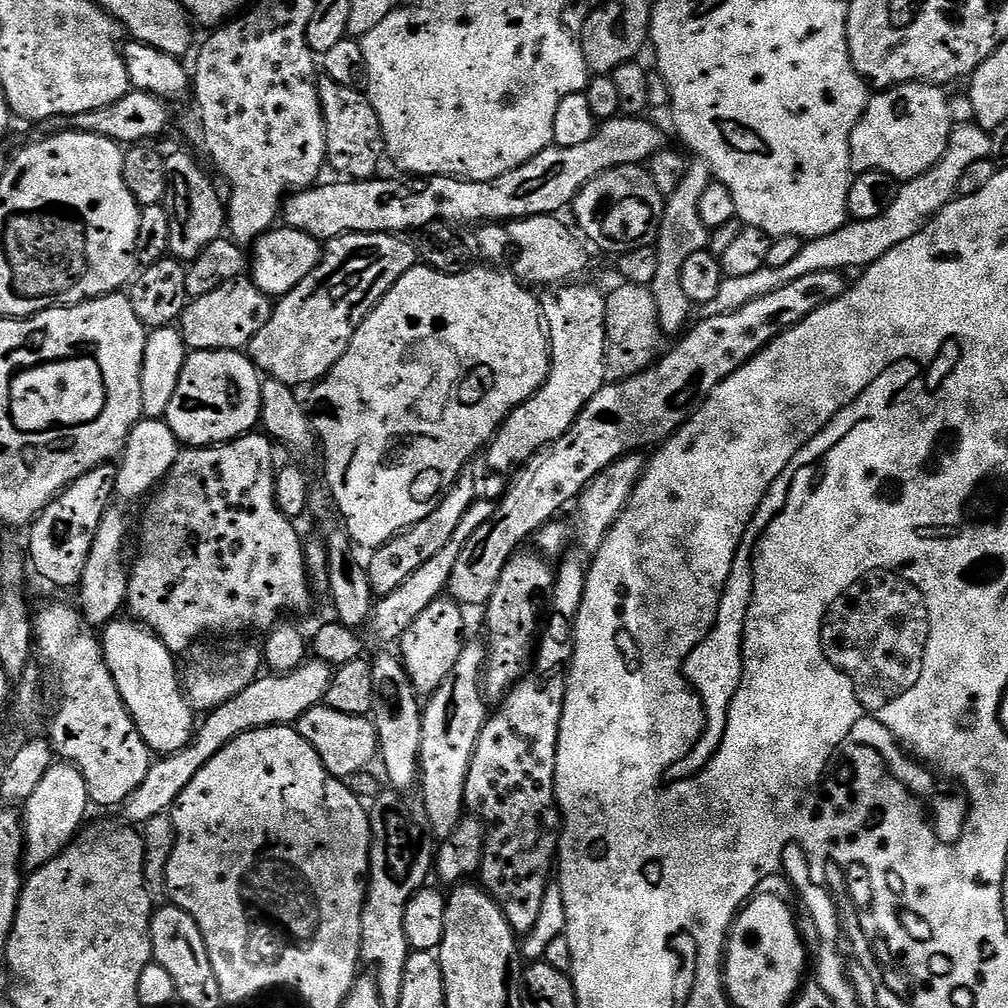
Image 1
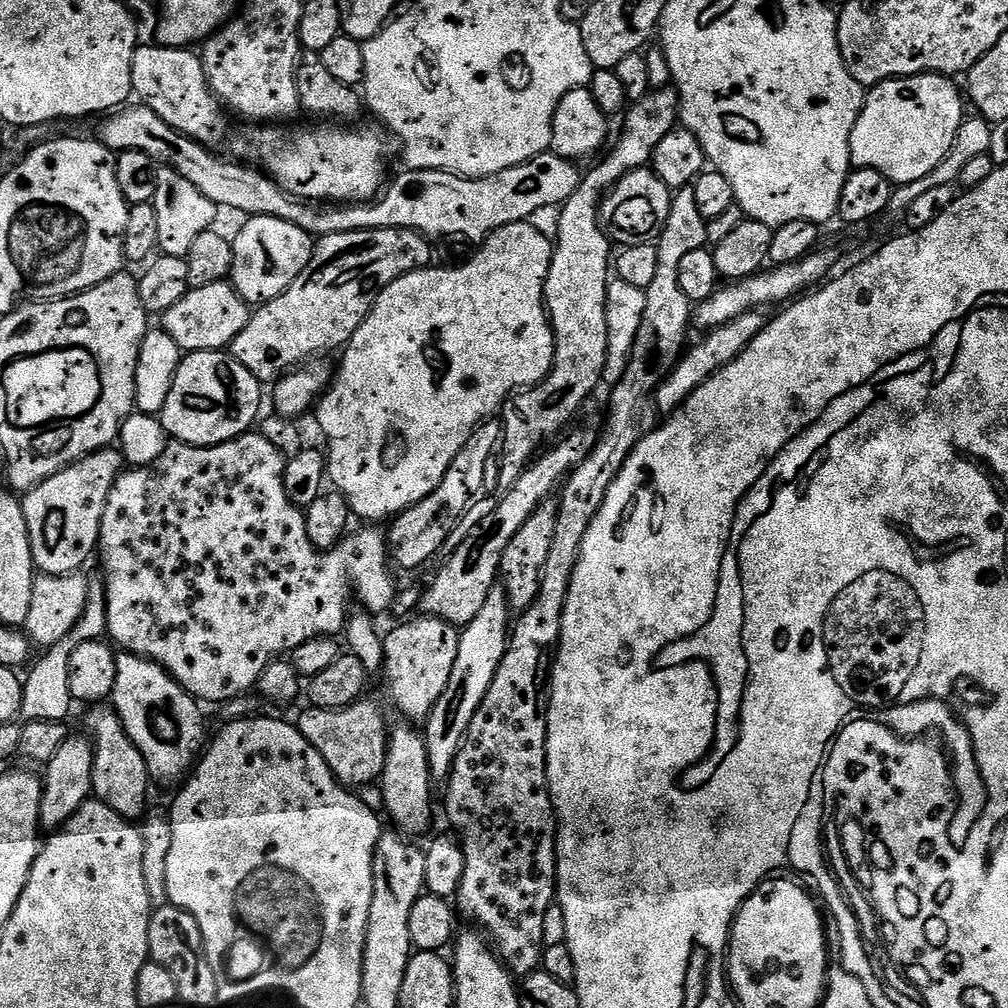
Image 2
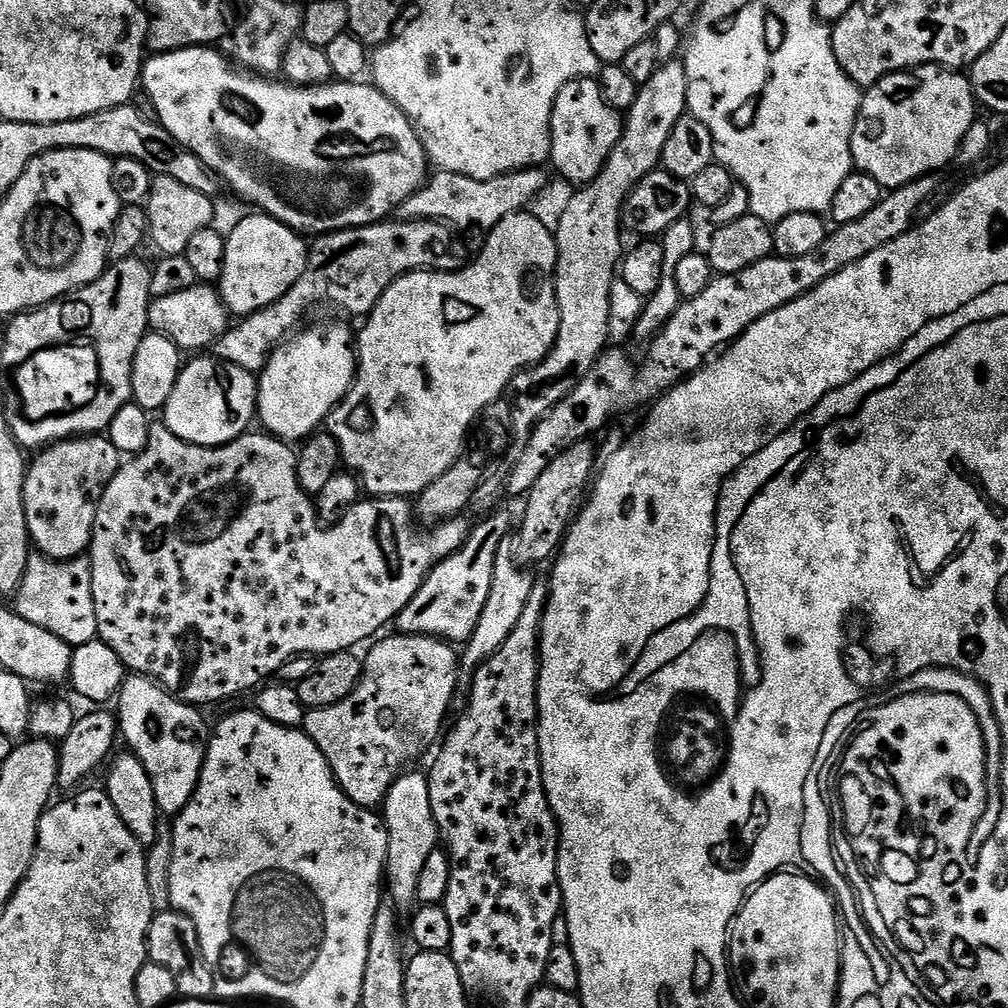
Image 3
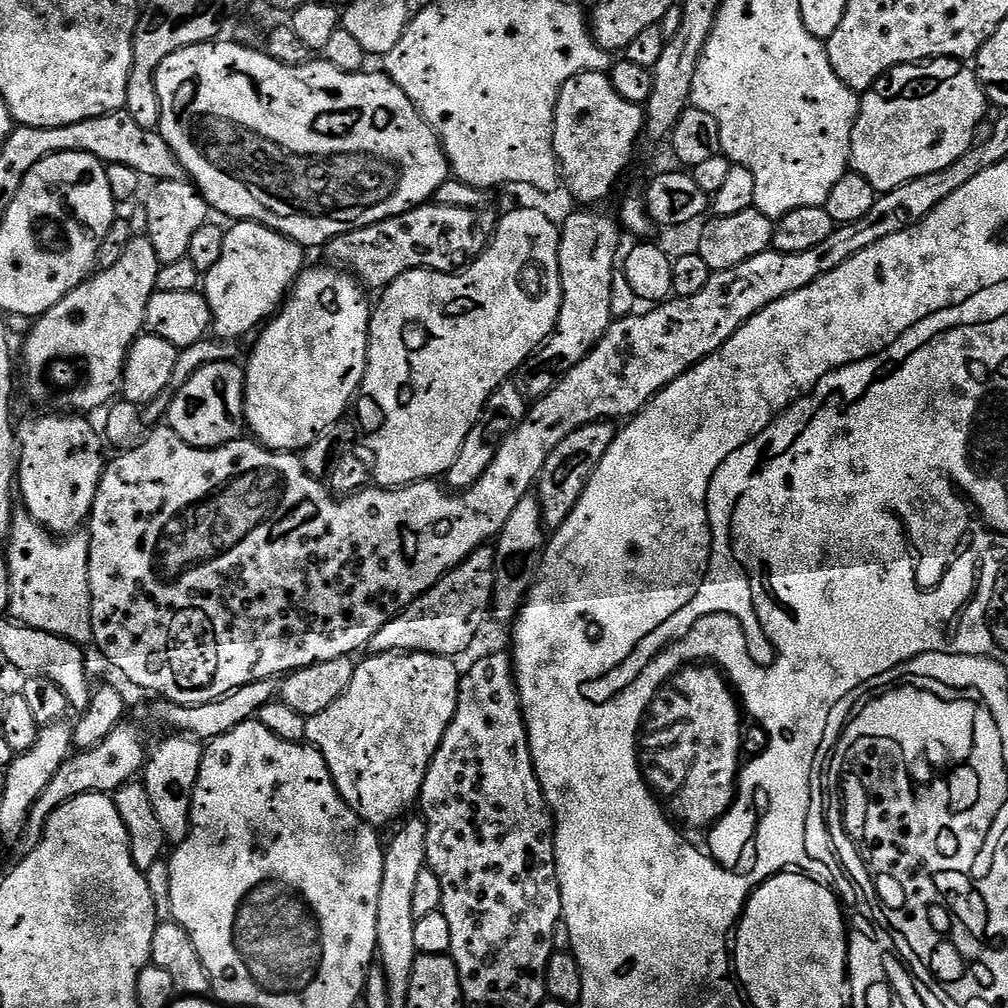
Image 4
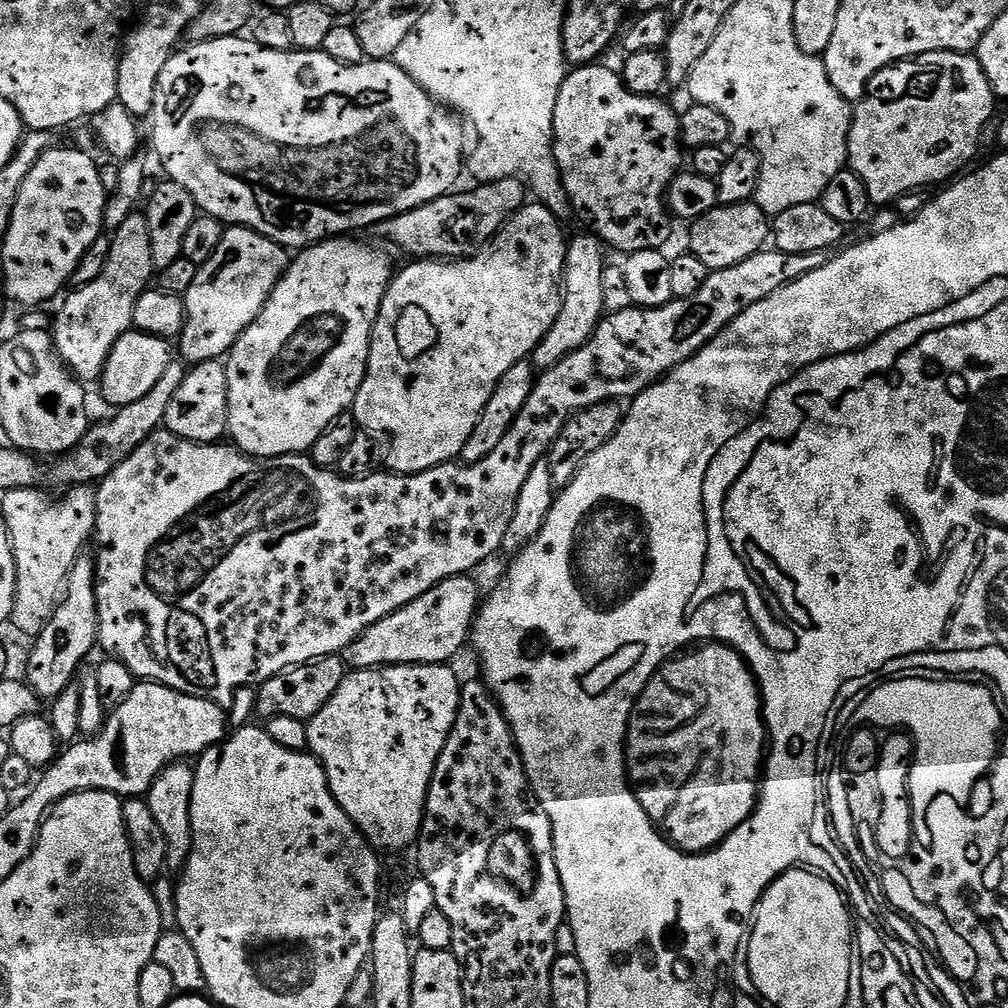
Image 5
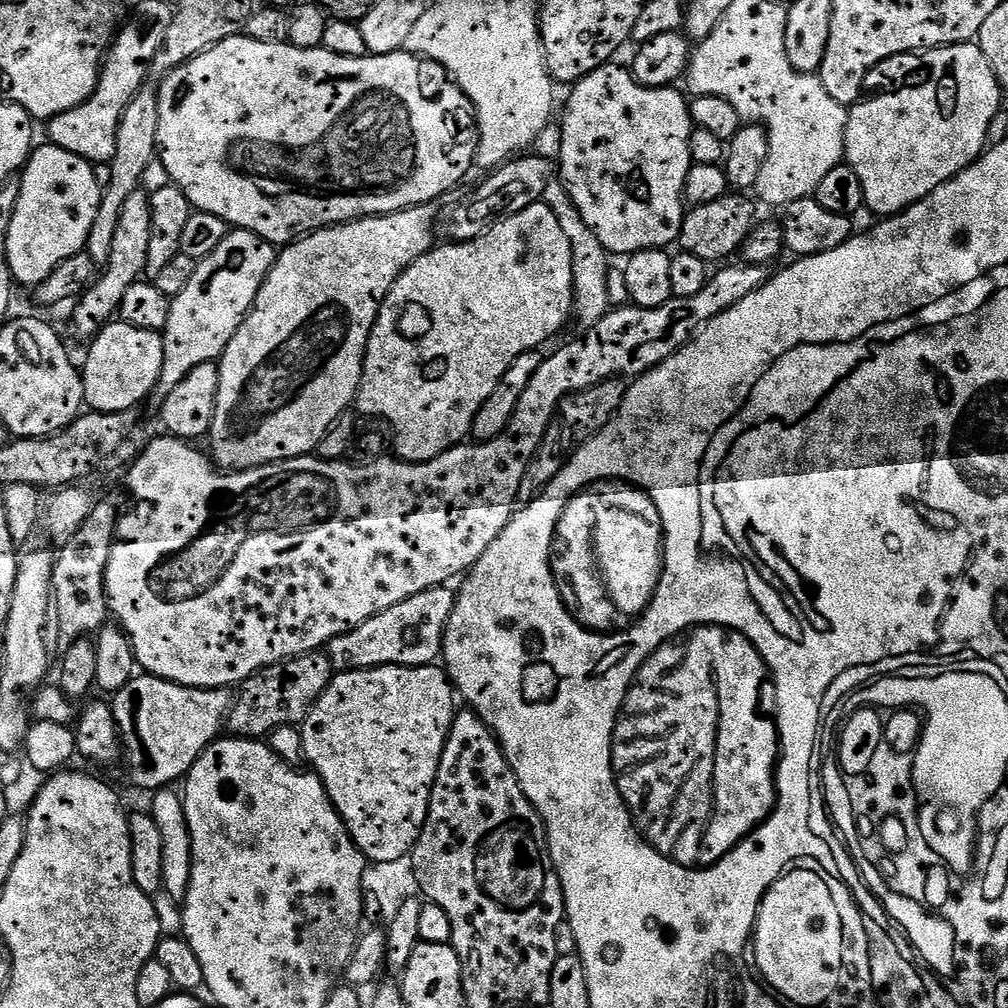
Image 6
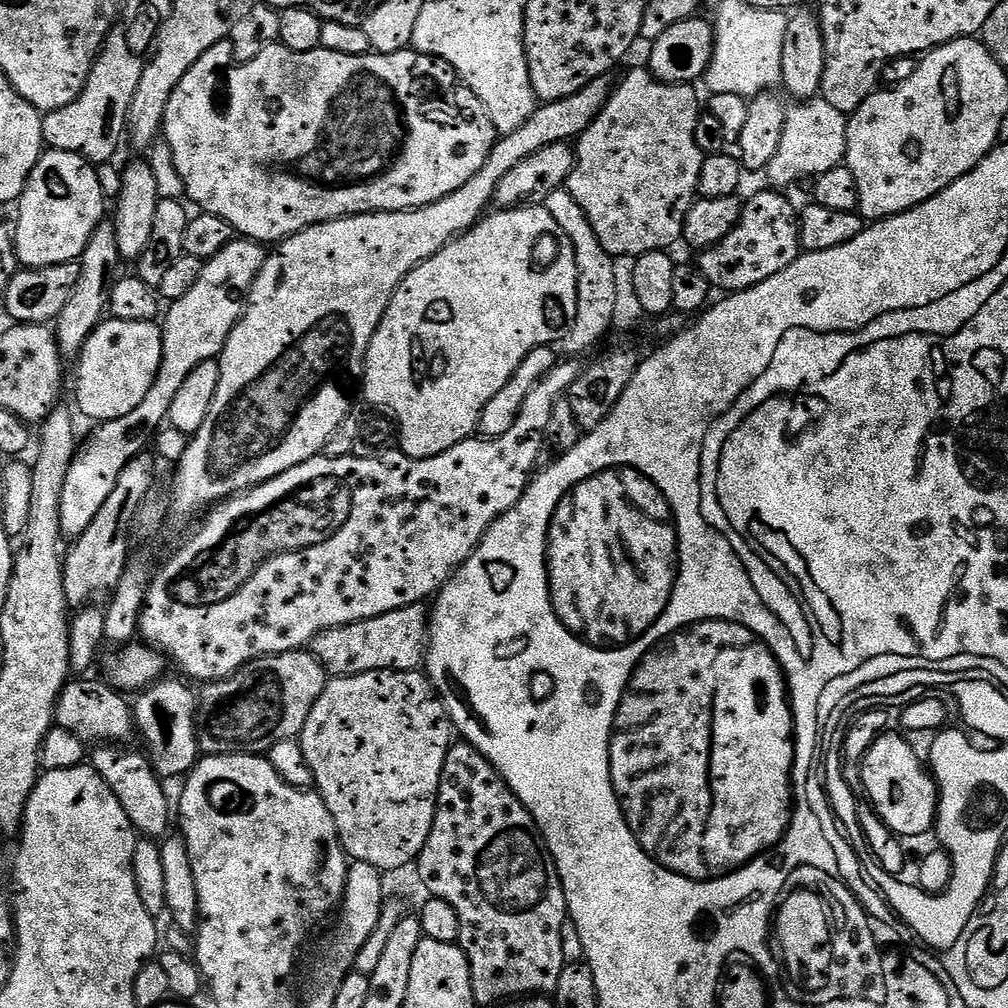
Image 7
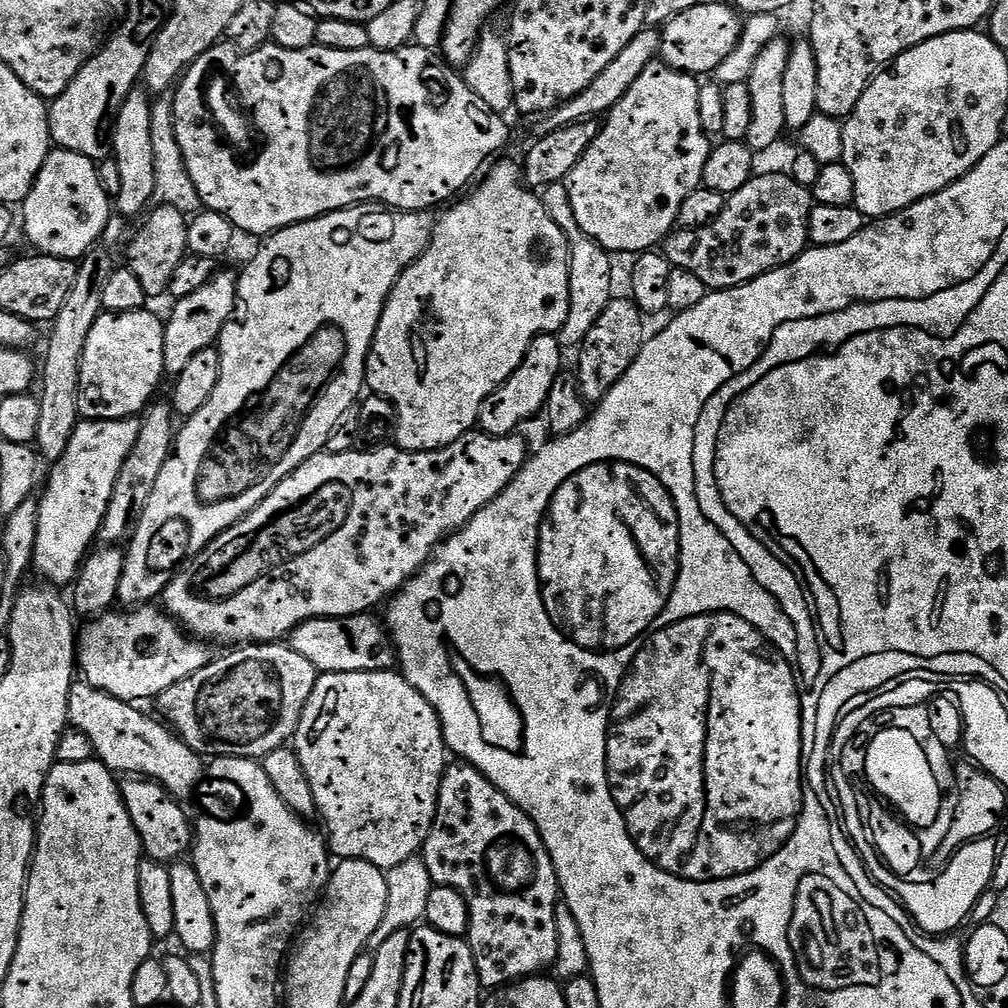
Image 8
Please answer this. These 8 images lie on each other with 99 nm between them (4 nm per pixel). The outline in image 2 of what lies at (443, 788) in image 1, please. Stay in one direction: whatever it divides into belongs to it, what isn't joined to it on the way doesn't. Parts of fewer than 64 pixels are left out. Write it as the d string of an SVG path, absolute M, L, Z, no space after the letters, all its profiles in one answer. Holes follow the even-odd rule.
M497 586L490 590L490 594L486 594L486 602L482 605L482 610L478 610L474 622L460 628L458 658L454 658L454 670L450 670L450 682L446 682L446 690L442 690L442 698L438 698L434 710L428 715L426 721L428 761L433 781L447 781L451 774L452 763L460 745L464 743L464 736L468 732L470 722L478 706L482 706L482 698L486 698L486 690L490 690L490 682L494 682L494 674L498 674L498 666L508 649L509 635L508 596L503 588Z

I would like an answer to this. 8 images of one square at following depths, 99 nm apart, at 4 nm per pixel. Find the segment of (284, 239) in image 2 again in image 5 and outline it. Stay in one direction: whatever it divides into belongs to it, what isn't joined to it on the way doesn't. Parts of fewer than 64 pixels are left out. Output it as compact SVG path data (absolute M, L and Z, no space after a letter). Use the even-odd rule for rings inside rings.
M229 227L222 242L218 242L218 250L197 267L194 282L183 295L186 322L178 337L179 355L192 366L227 357L237 338L266 306L289 263L290 256L285 248L261 232L253 228Z

